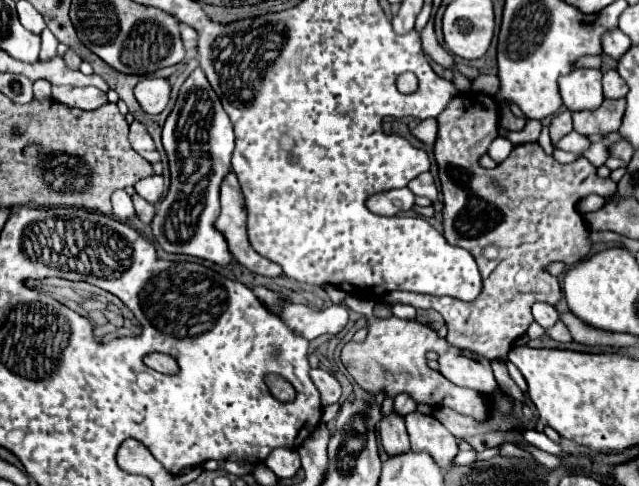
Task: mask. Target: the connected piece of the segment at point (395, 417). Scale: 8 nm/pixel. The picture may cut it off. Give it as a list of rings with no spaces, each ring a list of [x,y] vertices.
[[[392,411],[388,417],[384,417],[382,427],[380,427],[380,441],[388,455],[396,455],[396,453],[410,449],[410,441],[408,441],[408,433],[406,433],[402,415]]]

